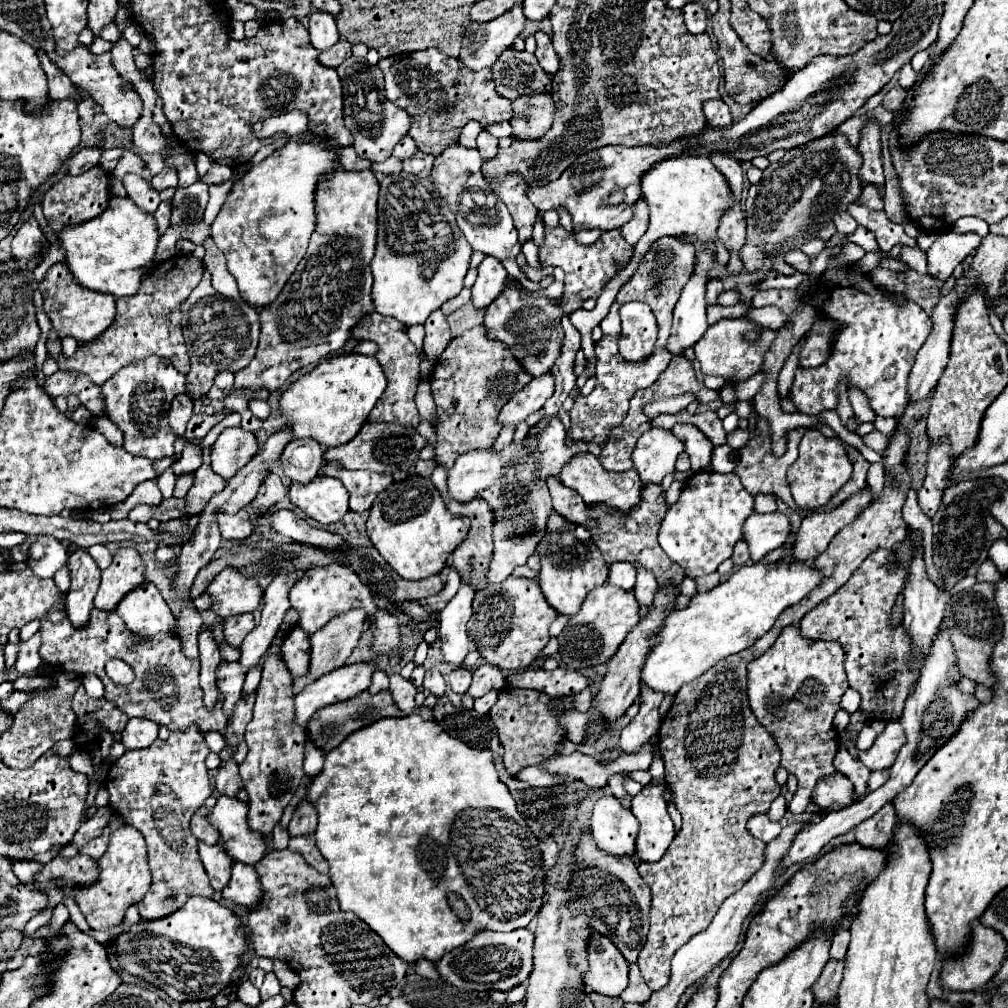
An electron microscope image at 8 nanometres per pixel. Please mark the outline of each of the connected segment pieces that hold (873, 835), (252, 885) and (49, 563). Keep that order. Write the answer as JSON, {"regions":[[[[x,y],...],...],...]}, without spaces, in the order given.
{"regions":[[[[885,804],[879,812],[875,812],[871,818],[867,818],[859,828],[855,828],[857,842],[871,848],[885,848],[895,832],[895,810],[893,804]]],[[[235,862],[231,880],[221,890],[221,898],[233,904],[255,906],[261,900],[261,884],[255,868]]],[[[47,538],[47,546],[45,546],[45,554],[41,560],[27,560],[27,566],[33,570],[35,576],[45,578],[45,576],[55,576],[57,570],[63,568],[65,560],[67,560],[67,550],[65,546],[55,540],[55,538]]]]}

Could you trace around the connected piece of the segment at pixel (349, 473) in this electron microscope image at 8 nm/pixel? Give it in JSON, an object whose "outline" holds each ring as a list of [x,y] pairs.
{"outline":[[[327,464],[323,470],[327,476],[333,476],[343,482],[349,490],[349,508],[353,512],[365,512],[371,508],[375,496],[391,484],[389,476],[377,472],[359,472],[359,470],[343,470],[337,464]]]}

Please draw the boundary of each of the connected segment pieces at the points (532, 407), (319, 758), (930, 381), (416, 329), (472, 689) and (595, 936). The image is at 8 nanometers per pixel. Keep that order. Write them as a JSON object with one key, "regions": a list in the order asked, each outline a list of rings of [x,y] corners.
{"regions":[[[[543,374],[533,378],[523,390],[515,392],[511,400],[501,408],[497,416],[499,426],[517,426],[533,412],[541,410],[541,406],[547,402],[547,398],[553,392],[553,380],[551,374]]],[[[307,734],[307,748],[305,748],[305,774],[313,776],[323,768],[323,752],[313,744]]],[[[949,292],[945,298],[941,298],[931,312],[933,332],[919,348],[907,380],[907,394],[911,404],[917,404],[929,396],[947,364],[949,342],[951,342],[951,312],[955,312],[951,296],[955,294]]],[[[422,324],[409,326],[407,329],[407,334],[411,342],[413,342],[417,350],[419,350],[419,354],[422,360],[425,357],[424,351],[423,351],[423,340],[425,336],[424,326]]],[[[483,664],[473,670],[473,682],[467,690],[467,696],[471,696],[475,700],[475,698],[481,698],[483,694],[487,694],[491,688],[503,688],[503,686],[505,686],[503,672],[491,664]]],[[[591,932],[587,940],[587,972],[583,982],[605,996],[619,996],[627,988],[627,960],[623,954],[599,932]]]]}

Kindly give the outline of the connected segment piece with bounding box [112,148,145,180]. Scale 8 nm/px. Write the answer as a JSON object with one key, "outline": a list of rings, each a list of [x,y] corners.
{"outline":[[[127,148],[125,154],[121,156],[121,160],[117,162],[117,165],[112,172],[112,176],[122,180],[127,174],[143,174],[143,170],[145,170],[145,162],[137,156],[135,150]]]}

